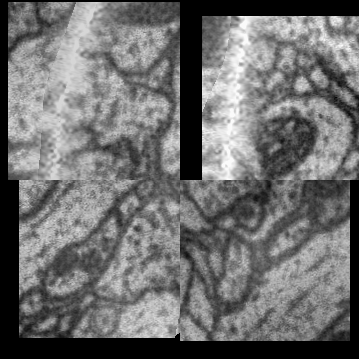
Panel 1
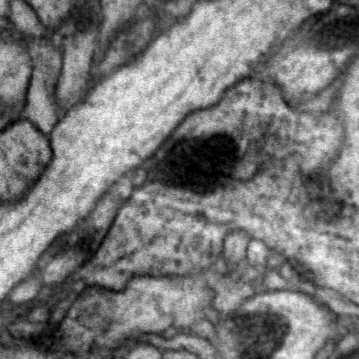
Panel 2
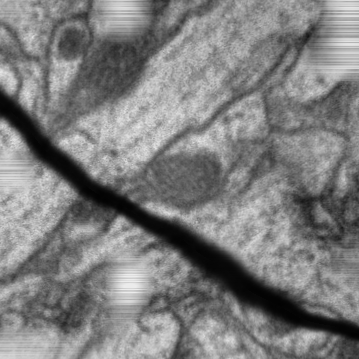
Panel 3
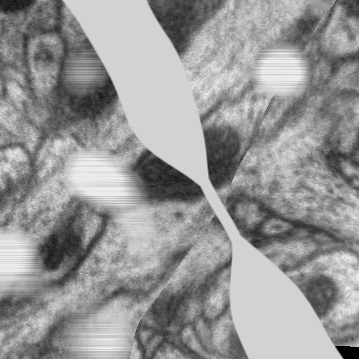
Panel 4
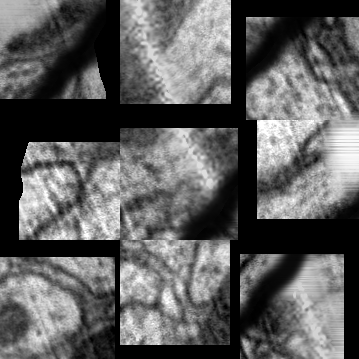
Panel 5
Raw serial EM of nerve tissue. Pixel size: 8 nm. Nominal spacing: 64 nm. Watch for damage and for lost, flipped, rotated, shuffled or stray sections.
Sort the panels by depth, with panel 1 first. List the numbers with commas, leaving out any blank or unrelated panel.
1, 2, 3, 4, 5

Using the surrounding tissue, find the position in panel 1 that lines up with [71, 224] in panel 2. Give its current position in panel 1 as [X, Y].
[81, 235]

